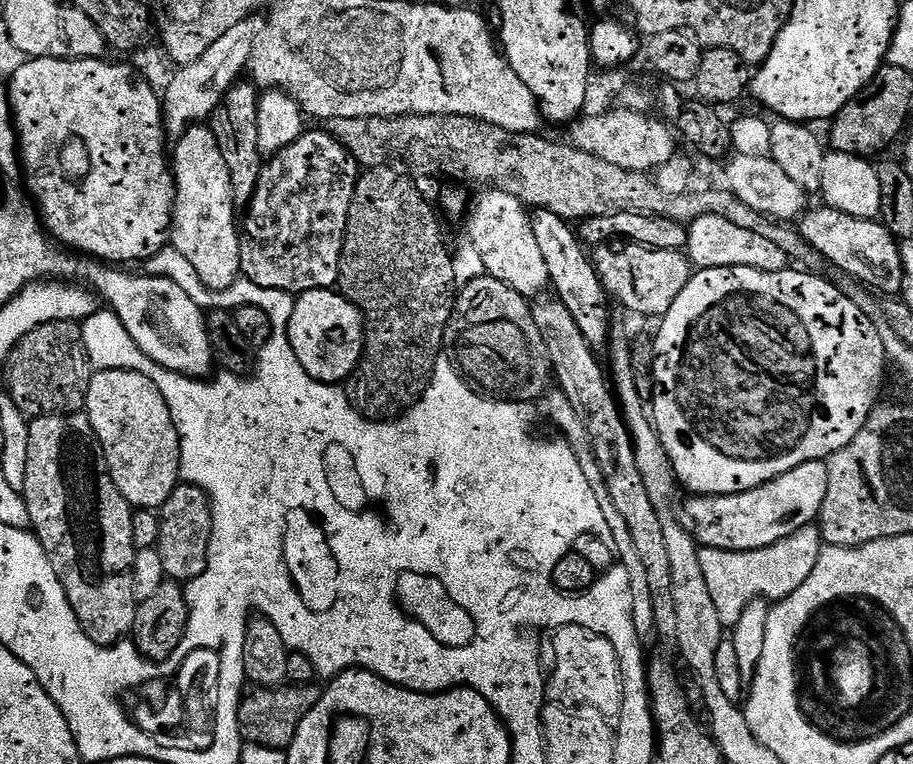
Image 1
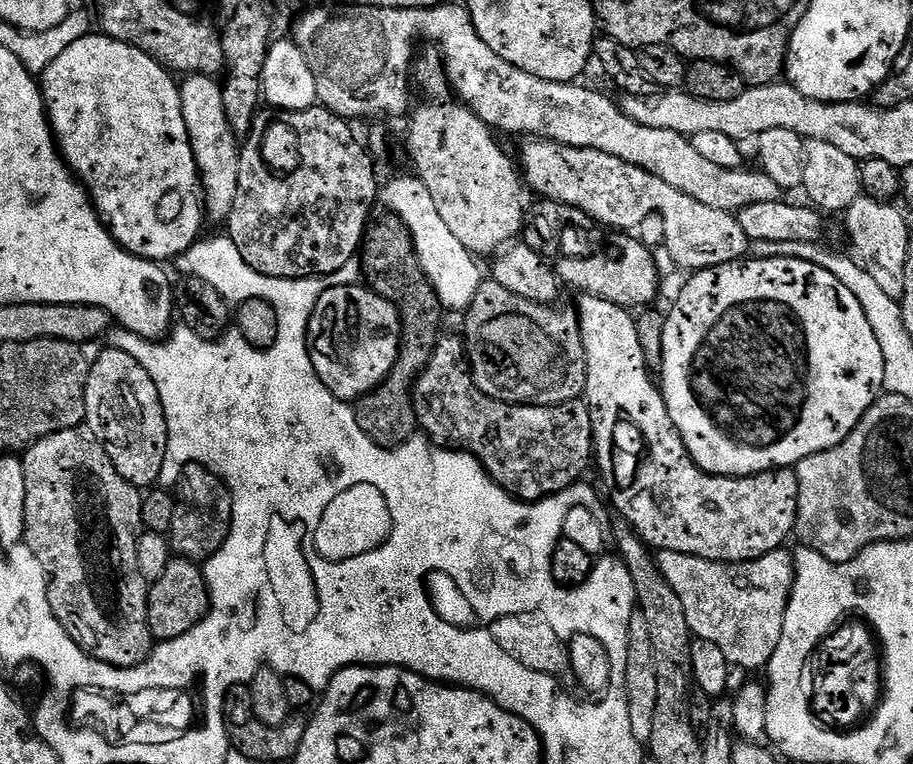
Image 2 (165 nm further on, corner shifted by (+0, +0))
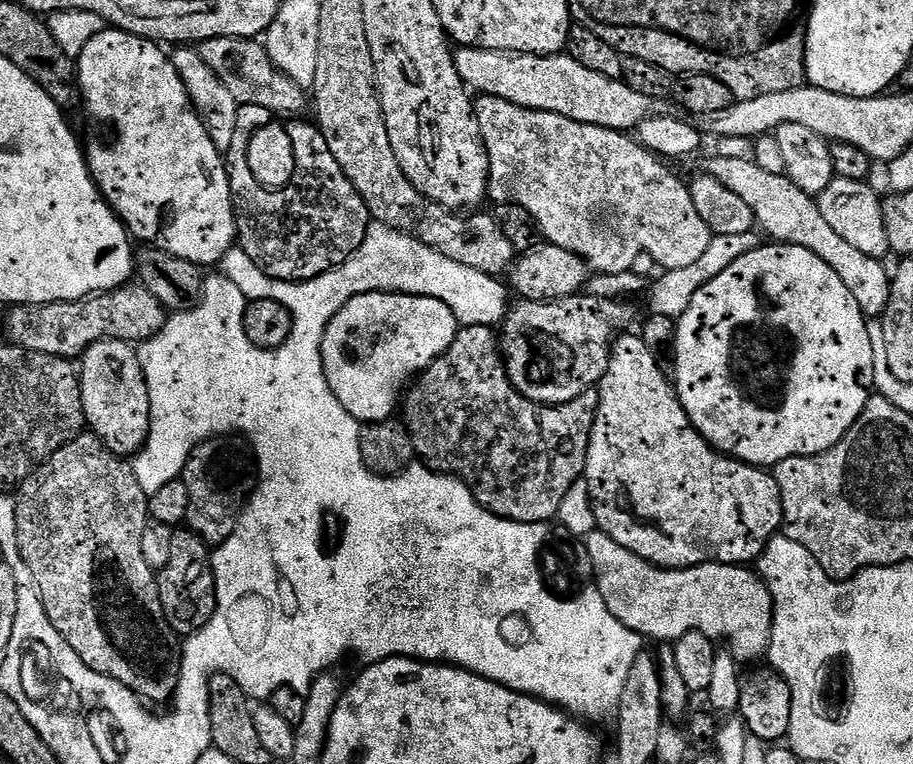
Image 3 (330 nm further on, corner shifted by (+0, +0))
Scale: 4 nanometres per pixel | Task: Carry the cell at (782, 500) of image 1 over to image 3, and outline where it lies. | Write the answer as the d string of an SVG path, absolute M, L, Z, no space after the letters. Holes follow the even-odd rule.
M632 334L617 335L612 345L612 357L608 363L608 369L599 382L600 405L590 434L590 446L584 467L583 479L588 482L597 529L614 538L618 546L638 554L638 558L656 564L659 568L696 568L699 564L748 566L759 561L761 554L764 553L764 545L781 531L784 523L782 494L778 490L775 475L771 471L757 468L755 464L743 464L740 460L725 456L717 452L707 440L702 439L700 431L689 422L686 410L677 398L676 389L670 383L669 377L668 380L664 377L664 372L660 369L661 361L645 346L639 335L628 335Z

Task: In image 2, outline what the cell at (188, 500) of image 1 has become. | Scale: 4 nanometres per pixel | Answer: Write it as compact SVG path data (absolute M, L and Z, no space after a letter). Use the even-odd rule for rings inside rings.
M188 464L180 469L180 479L174 485L174 526L170 533L170 543L173 553L185 560L203 562L216 556L218 550L226 542L232 525L232 495L224 485L224 479L216 476L206 466L201 464Z

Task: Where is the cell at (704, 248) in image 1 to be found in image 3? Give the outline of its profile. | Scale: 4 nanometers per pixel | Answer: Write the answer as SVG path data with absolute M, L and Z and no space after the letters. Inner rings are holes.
M480 96L475 101L476 117L480 127L480 137L484 140L484 149L488 152L488 196L495 199L497 205L504 203L514 203L528 210L535 220L535 227L539 235L547 243L554 246L562 246L562 250L570 250L574 254L581 256L587 262L589 269L596 274L622 274L633 271L636 259L645 252L652 260L657 260L661 264L661 269L673 269L693 265L702 254L706 253L706 248L710 246L712 231L702 222L698 210L694 210L694 198L692 189L687 183L683 184L656 153L648 151L643 144L635 139L631 140L631 135L623 132L616 132L612 128L603 128L593 124L583 124L574 122L562 114L553 112L535 112L533 108L523 108L517 104L506 102L497 96Z

